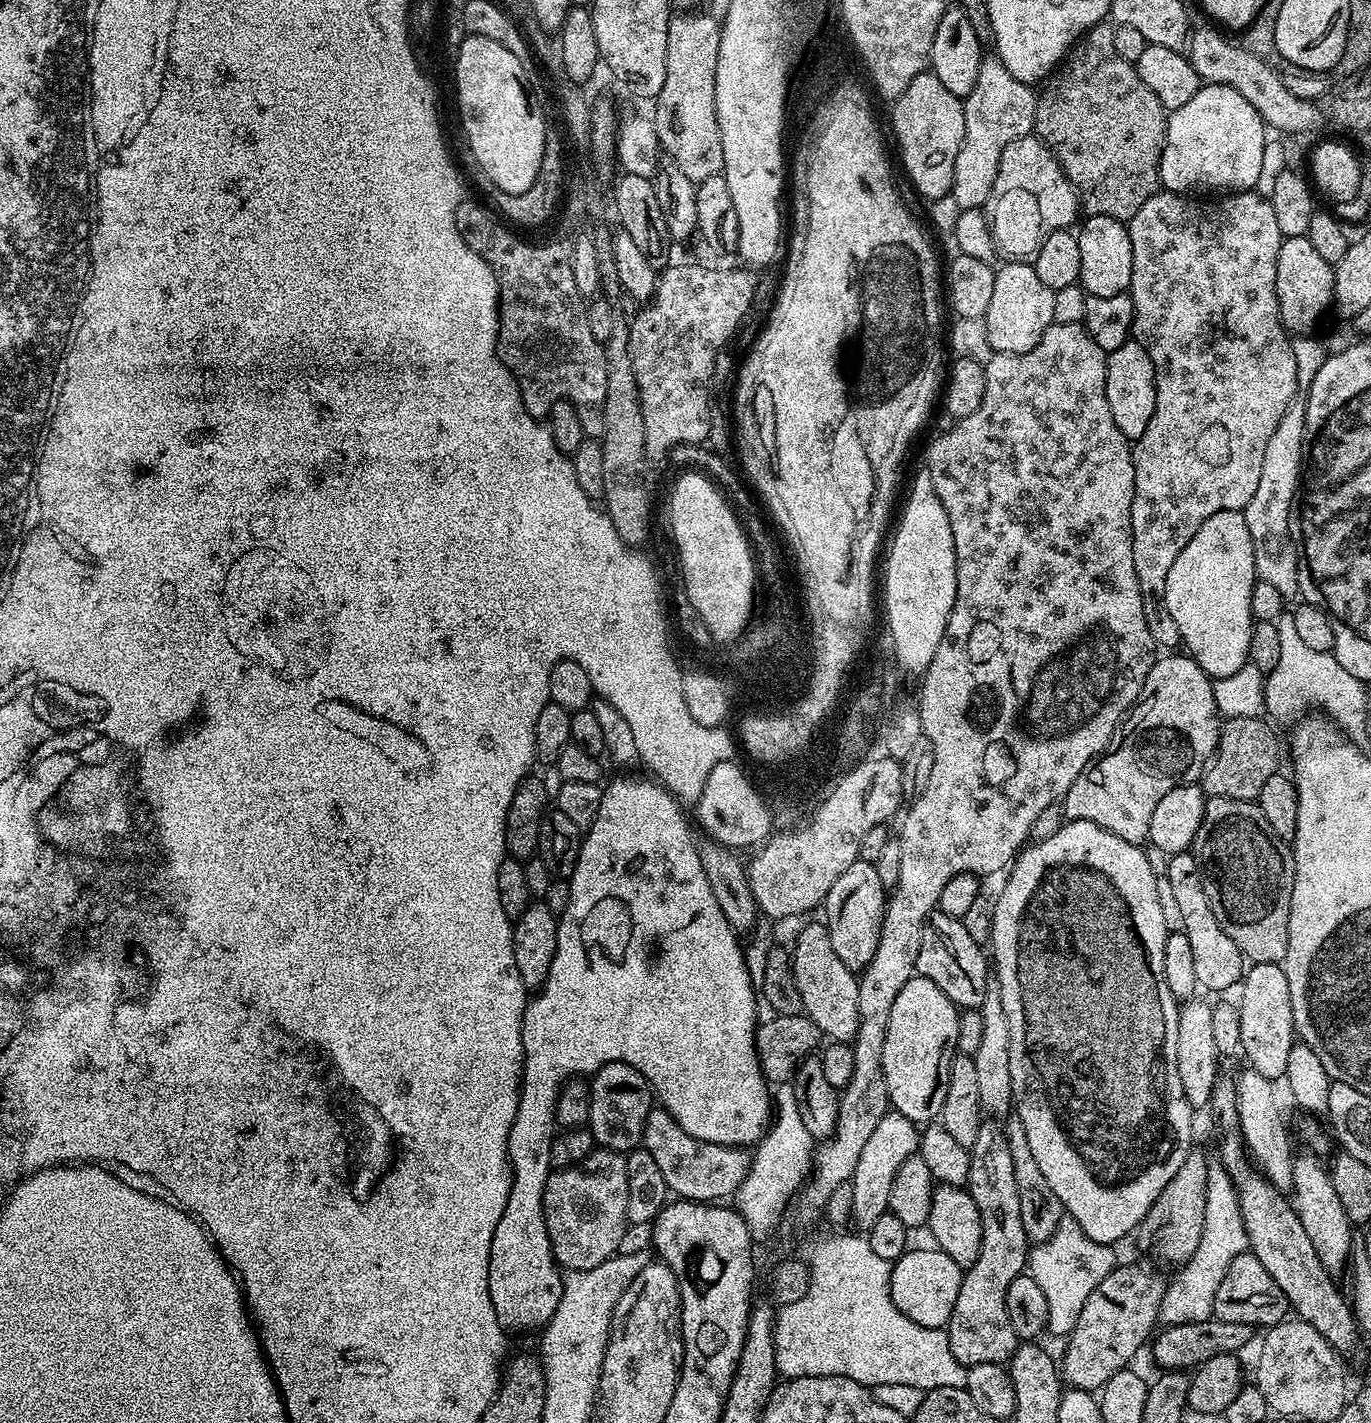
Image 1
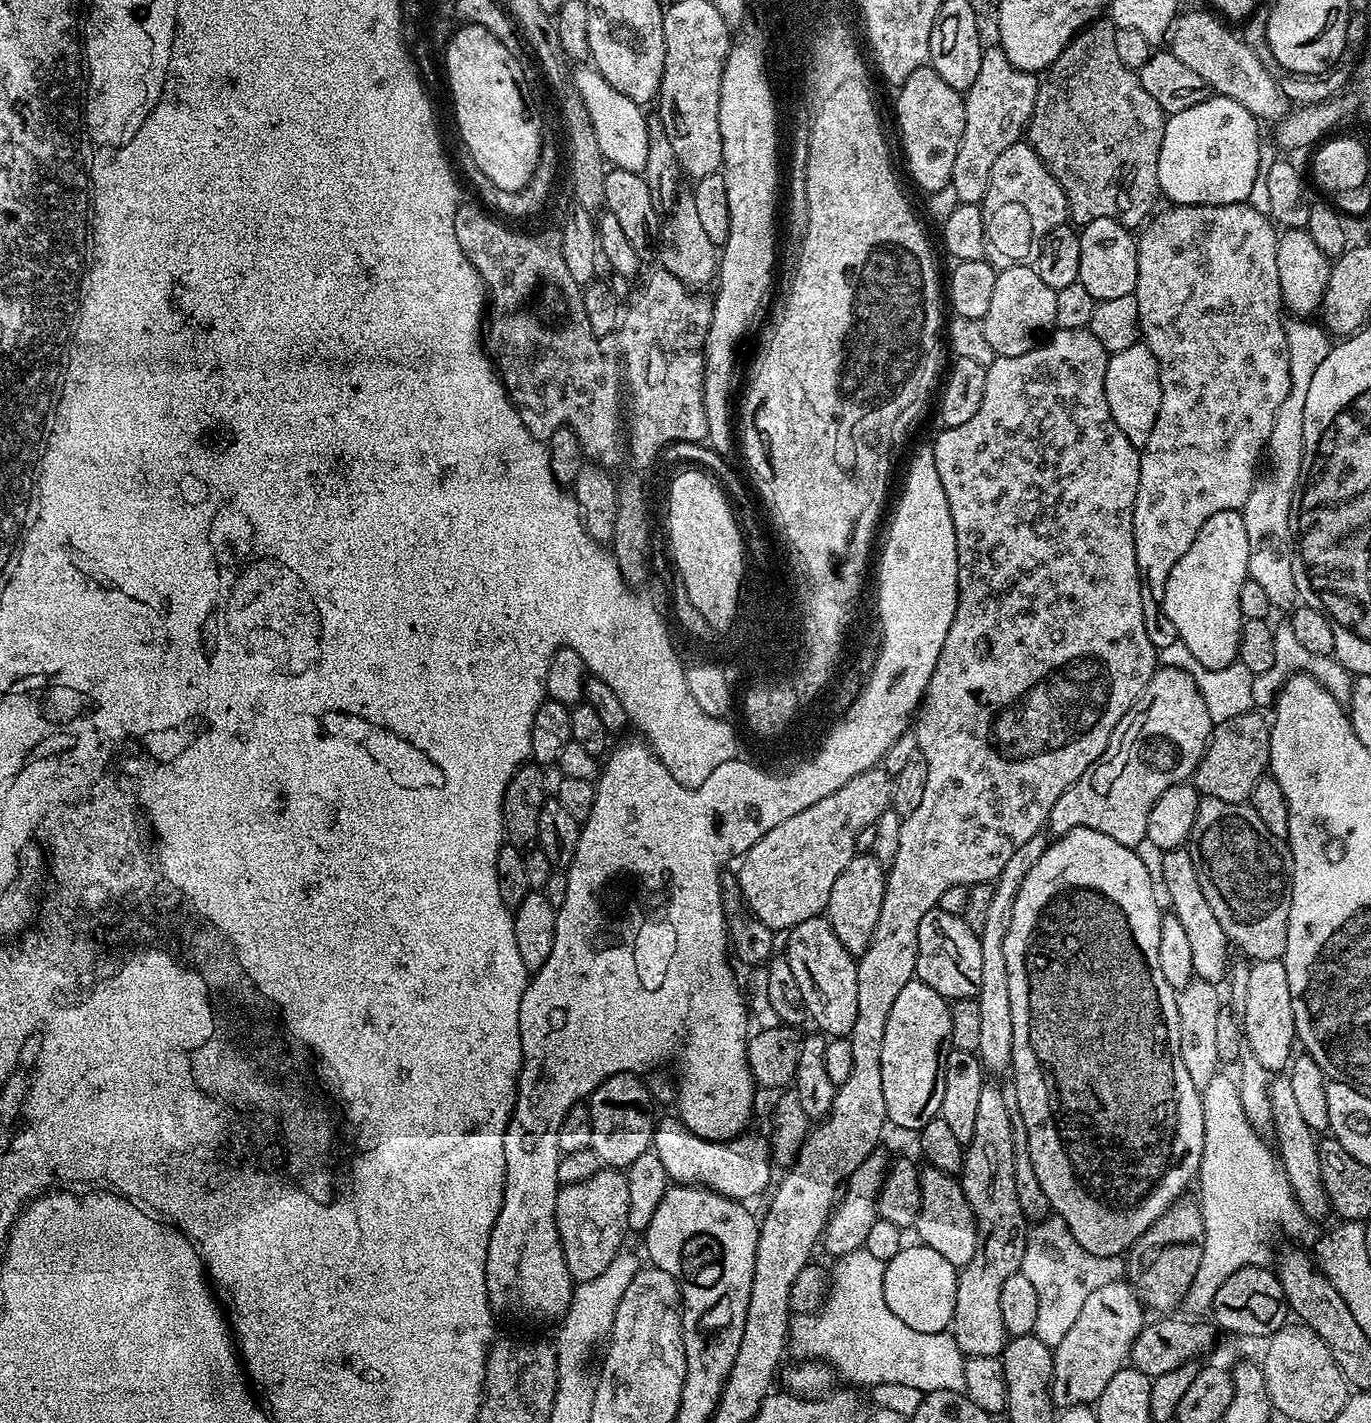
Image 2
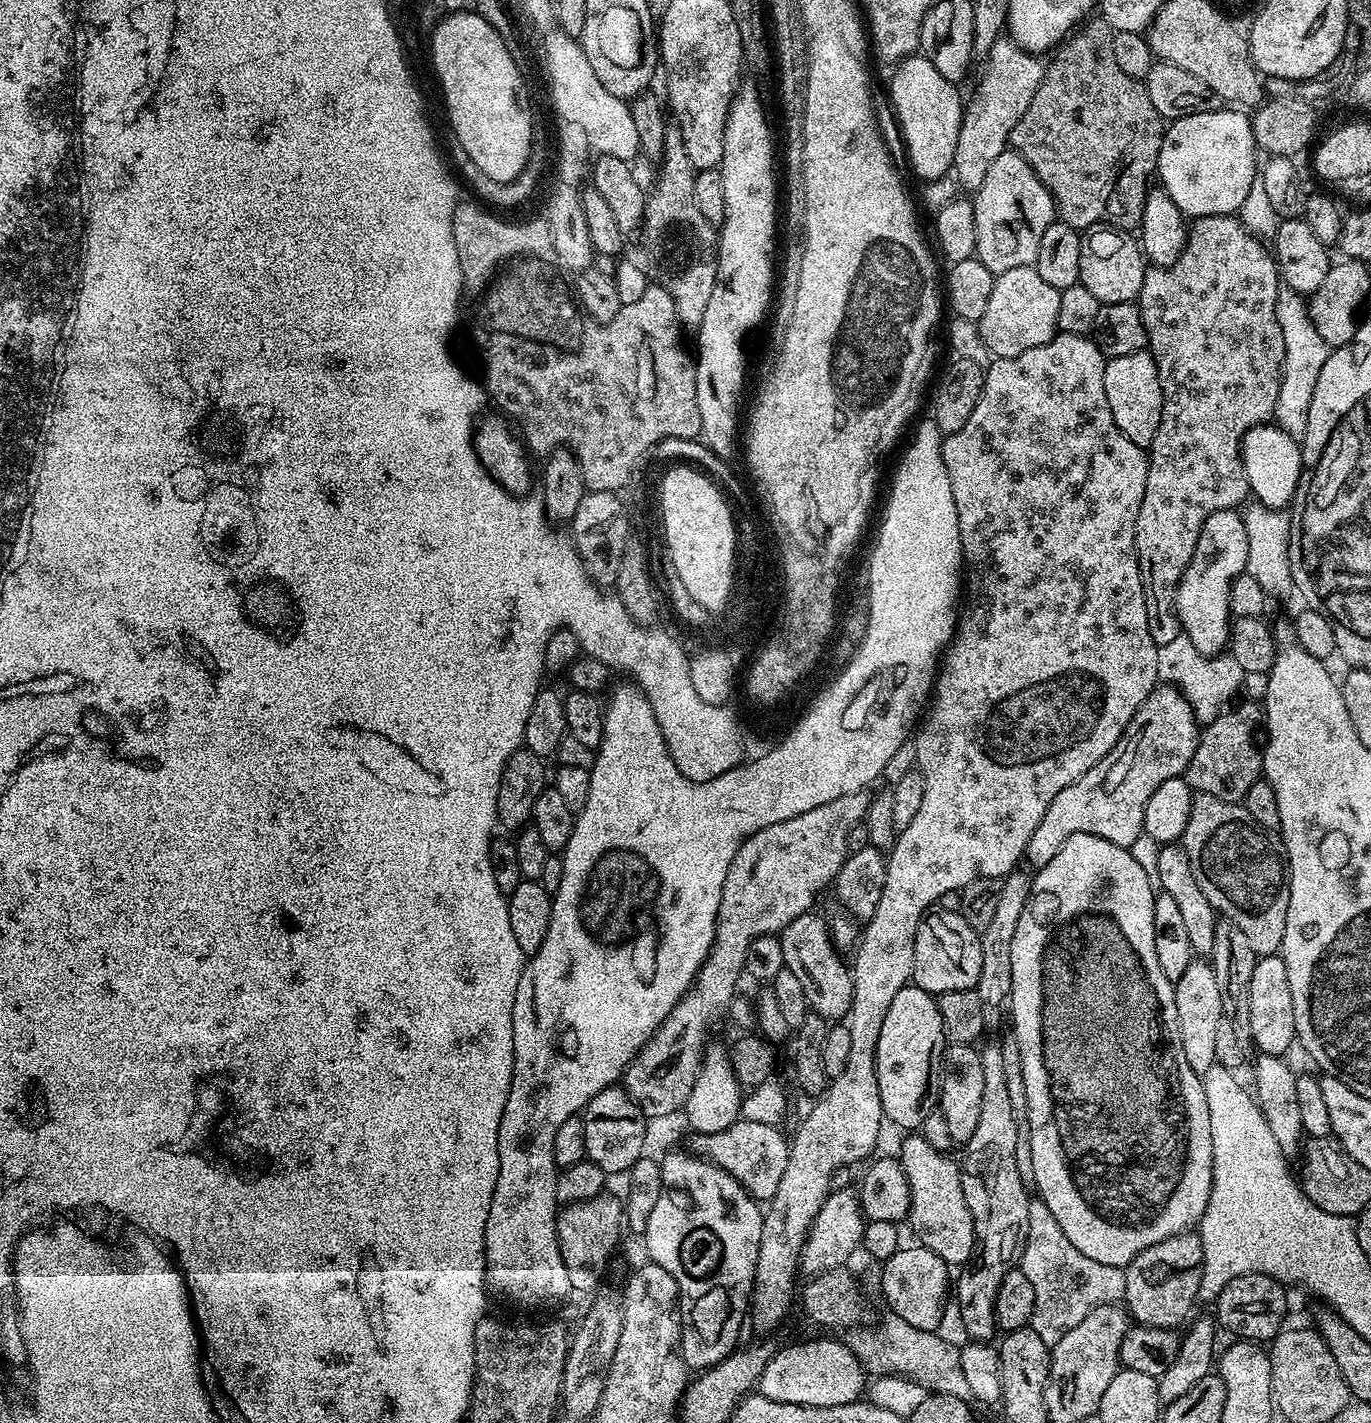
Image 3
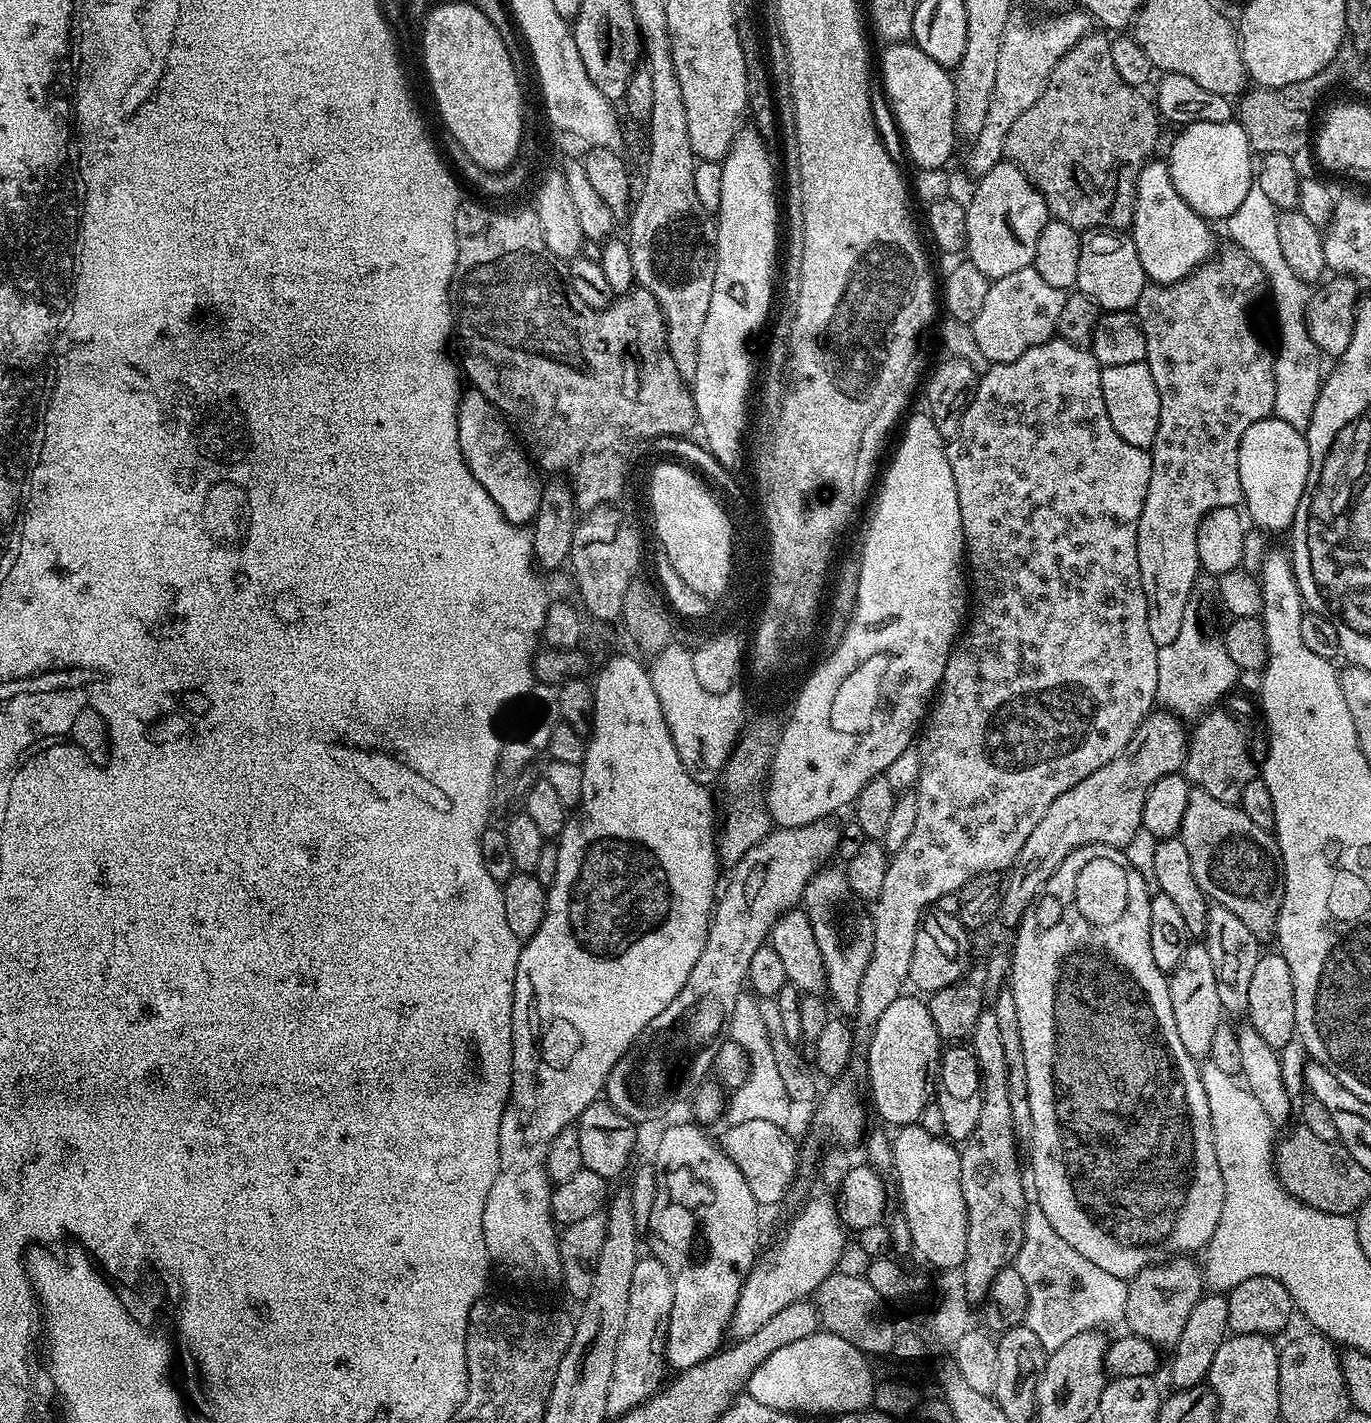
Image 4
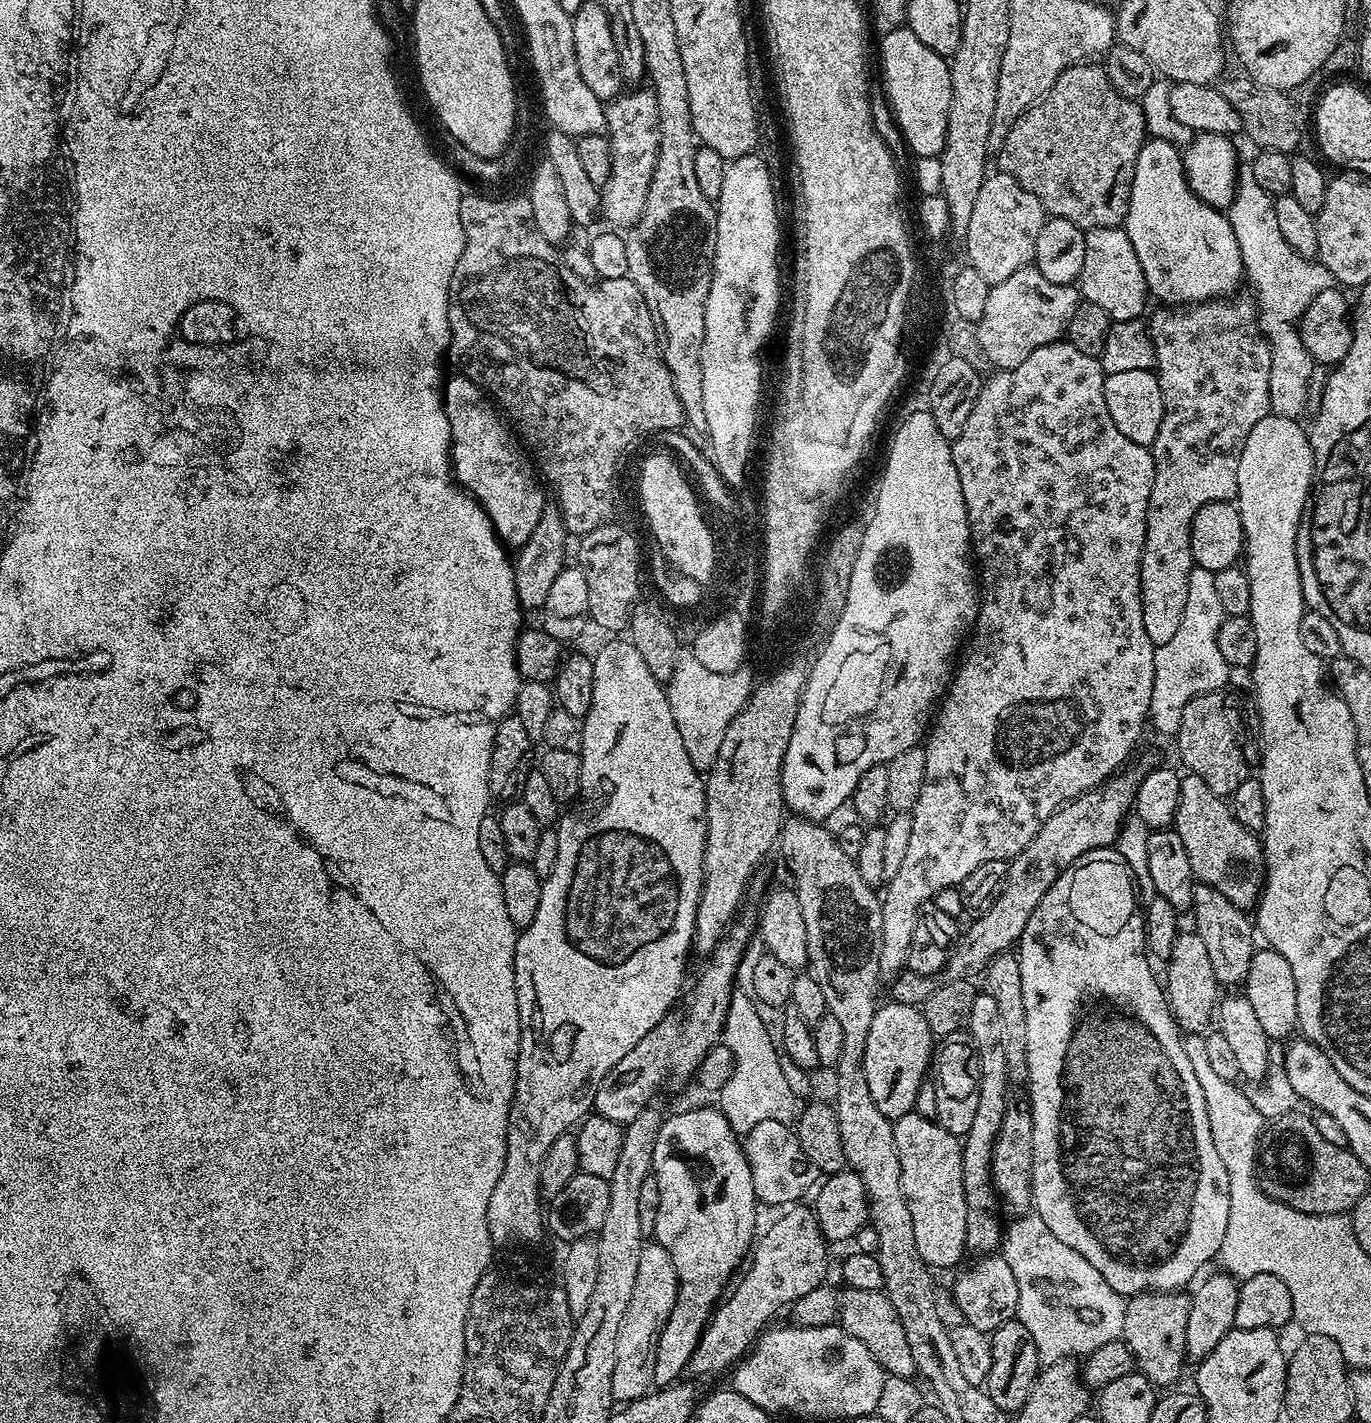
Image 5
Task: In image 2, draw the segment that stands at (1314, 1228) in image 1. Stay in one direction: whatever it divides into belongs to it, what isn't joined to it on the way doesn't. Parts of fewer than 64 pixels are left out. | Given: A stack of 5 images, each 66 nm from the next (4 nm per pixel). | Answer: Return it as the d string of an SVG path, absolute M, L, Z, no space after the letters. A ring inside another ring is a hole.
M1280 1074L1271 1081L1268 1088L1270 1104L1273 1107L1273 1128L1272 1132L1276 1136L1275 1149L1278 1151L1280 1164L1286 1170L1286 1178L1292 1187L1292 1193L1299 1204L1300 1209L1309 1221L1316 1222L1324 1215L1329 1215L1330 1205L1328 1195L1322 1186L1322 1174L1320 1173L1320 1150L1317 1137L1312 1128L1306 1126L1306 1122L1300 1117L1299 1107L1294 1098L1294 1093L1290 1087L1287 1075Z

